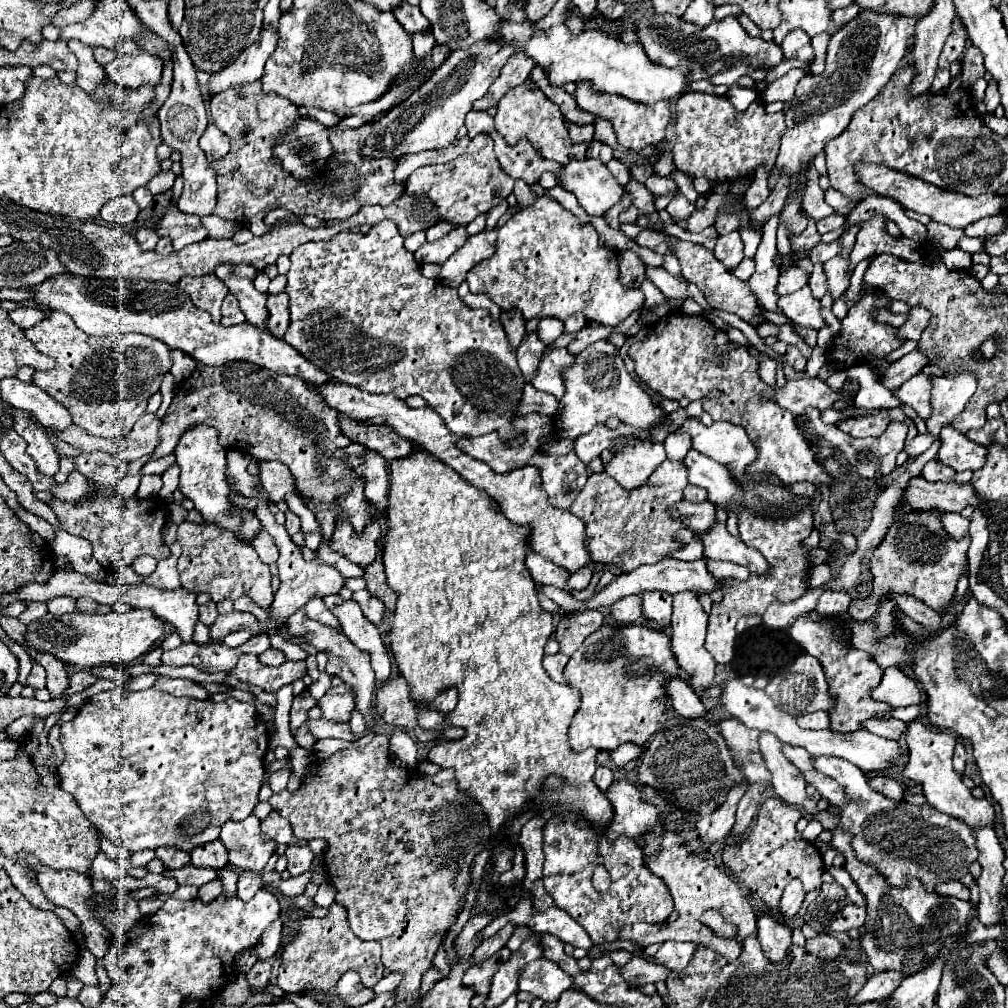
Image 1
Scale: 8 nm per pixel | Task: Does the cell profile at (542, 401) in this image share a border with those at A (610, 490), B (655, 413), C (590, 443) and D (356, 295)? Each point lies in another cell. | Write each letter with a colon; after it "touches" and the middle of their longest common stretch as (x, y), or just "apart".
A: apart
B: touches (557, 409)
C: apart
D: touches (520, 399)

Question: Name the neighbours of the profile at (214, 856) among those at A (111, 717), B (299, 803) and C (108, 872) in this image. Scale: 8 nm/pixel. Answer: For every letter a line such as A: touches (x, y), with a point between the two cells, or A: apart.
A: touches (203, 844)
B: apart
C: apart

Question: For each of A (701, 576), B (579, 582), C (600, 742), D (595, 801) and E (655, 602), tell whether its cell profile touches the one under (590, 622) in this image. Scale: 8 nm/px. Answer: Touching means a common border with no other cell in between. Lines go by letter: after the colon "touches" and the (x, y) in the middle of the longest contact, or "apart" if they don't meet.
A: touches (579, 612)
B: apart
C: touches (586, 638)
D: touches (555, 627)
E: apart

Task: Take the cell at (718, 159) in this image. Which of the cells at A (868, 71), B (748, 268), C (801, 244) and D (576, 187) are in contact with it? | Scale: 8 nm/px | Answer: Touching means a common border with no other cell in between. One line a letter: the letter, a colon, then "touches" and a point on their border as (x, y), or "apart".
A: touches (780, 139)
B: apart
C: apart
D: apart

